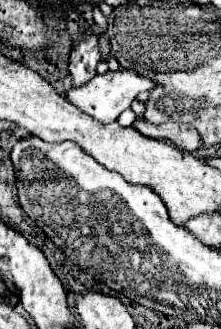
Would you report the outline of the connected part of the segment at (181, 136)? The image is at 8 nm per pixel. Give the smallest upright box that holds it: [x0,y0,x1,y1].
[132,117,200,153]

